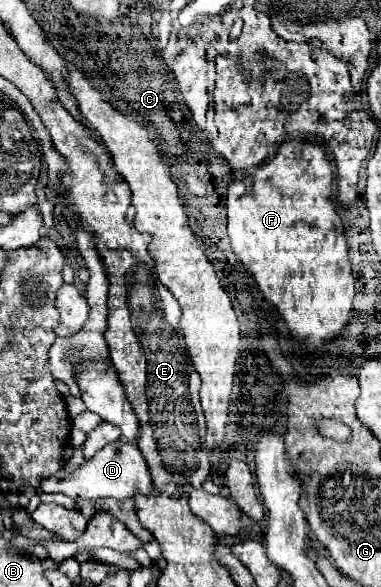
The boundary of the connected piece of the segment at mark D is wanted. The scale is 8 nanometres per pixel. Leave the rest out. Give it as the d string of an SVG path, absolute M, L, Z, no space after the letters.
M112 442L106 444L100 452L96 452L94 458L86 460L82 466L76 466L72 472L60 470L56 476L44 478L40 480L40 490L54 494L54 492L62 492L66 496L70 496L72 500L104 500L104 498L114 498L114 500L128 500L136 496L136 490L142 494L150 494L150 490L154 488L150 472L148 472L148 464L140 452L140 448L136 444L124 444L124 442Z

